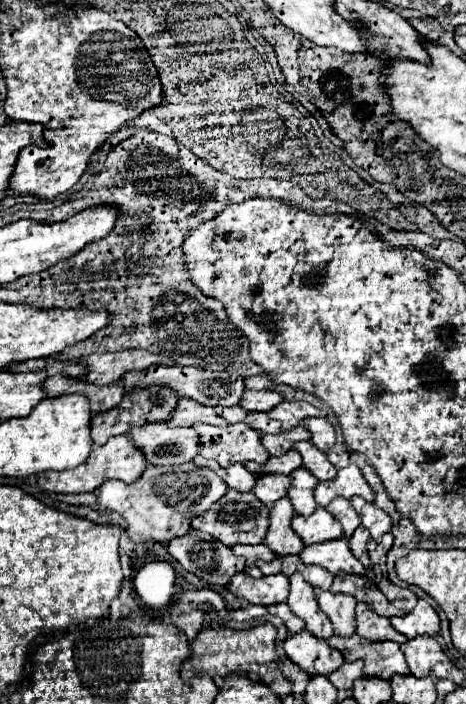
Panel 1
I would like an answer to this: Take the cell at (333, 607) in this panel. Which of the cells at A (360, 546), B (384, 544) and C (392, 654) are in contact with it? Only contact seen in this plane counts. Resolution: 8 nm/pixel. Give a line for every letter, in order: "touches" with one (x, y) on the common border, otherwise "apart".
A: apart
B: apart
C: touches (343, 636)

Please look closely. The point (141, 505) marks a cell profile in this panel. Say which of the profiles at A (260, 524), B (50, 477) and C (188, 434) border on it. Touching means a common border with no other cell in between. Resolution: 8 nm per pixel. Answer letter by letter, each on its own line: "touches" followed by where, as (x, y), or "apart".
A: touches (206, 510)
B: touches (123, 480)
C: touches (168, 465)

